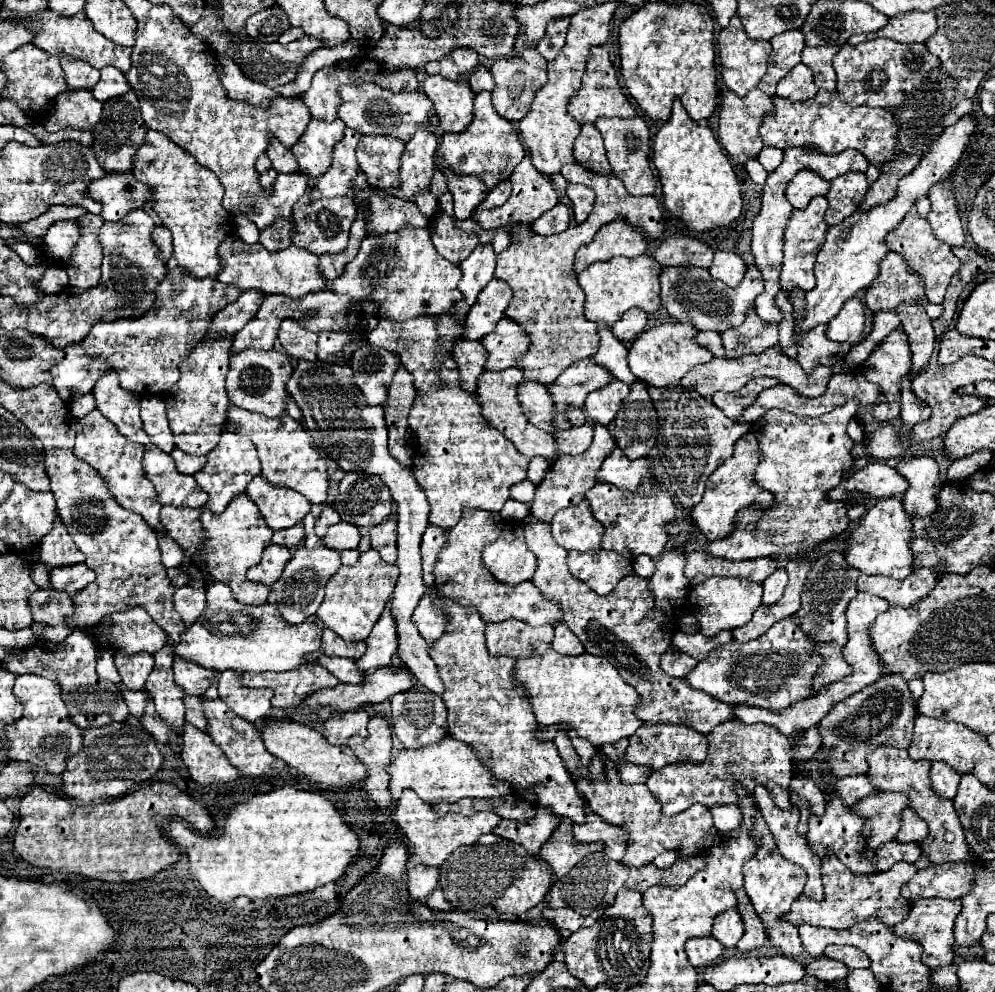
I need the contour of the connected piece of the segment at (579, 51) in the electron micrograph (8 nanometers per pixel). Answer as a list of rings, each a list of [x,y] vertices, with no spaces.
[[[616,2],[598,4],[592,8],[582,8],[572,16],[564,48],[560,50],[556,60],[548,62],[548,82],[544,84],[544,88],[540,88],[540,92],[536,92],[532,108],[518,122],[518,130],[524,140],[524,146],[532,154],[532,164],[544,176],[558,174],[564,164],[574,162],[572,144],[580,134],[580,124],[576,124],[576,120],[568,116],[566,112],[568,100],[572,98],[572,92],[580,88],[580,76],[584,74],[584,60],[588,60],[588,48],[602,46],[608,40],[608,24],[616,6],[618,6]]]

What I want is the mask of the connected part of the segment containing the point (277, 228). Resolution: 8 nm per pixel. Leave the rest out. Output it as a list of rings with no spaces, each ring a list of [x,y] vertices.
[[[276,220],[276,224],[272,224],[272,228],[266,228],[264,232],[260,232],[260,244],[266,246],[266,250],[284,250],[292,244],[290,240],[290,220]]]

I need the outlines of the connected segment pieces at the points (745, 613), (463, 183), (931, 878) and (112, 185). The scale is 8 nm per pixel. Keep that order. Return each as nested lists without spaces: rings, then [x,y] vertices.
[[[712,576],[700,586],[694,586],[688,596],[690,602],[690,612],[700,620],[702,634],[714,636],[722,630],[734,630],[748,620],[752,620],[752,614],[756,608],[762,604],[762,584],[754,584],[744,578],[724,578],[724,576]]]
[[[438,156],[434,158],[434,162],[442,172],[452,174],[452,176],[448,176],[446,184],[454,198],[454,218],[456,220],[470,218],[474,208],[478,208],[480,202],[488,196],[486,184],[476,176],[460,176],[460,174],[452,172],[452,168],[446,168]]]
[[[970,854],[968,864],[936,864],[916,872],[916,876],[900,888],[900,894],[906,900],[962,898],[972,888],[972,858],[974,854]]]
[[[132,172],[108,174],[88,184],[86,196],[102,204],[104,220],[120,220],[132,208],[144,208],[148,202],[148,188],[140,184]]]

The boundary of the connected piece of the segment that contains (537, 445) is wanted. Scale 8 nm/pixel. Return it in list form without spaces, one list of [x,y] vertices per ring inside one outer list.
[[[506,368],[500,372],[482,372],[478,376],[476,382],[476,394],[478,394],[478,402],[482,406],[482,416],[484,422],[496,430],[500,430],[514,446],[520,454],[528,456],[528,458],[536,458],[536,456],[552,456],[552,452],[556,452],[556,440],[552,438],[552,434],[528,424],[526,416],[520,412],[520,404],[516,400],[516,384],[520,384],[522,380],[522,372],[520,368]]]

